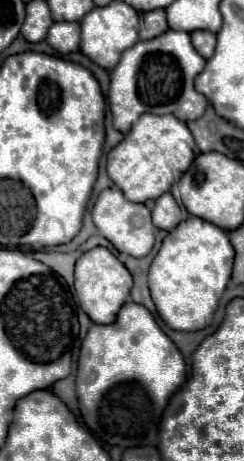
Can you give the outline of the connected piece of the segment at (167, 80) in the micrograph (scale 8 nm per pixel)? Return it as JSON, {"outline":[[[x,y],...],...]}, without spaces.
{"outline":[[[169,29],[159,37],[137,41],[133,47],[125,49],[117,67],[111,71],[109,105],[115,129],[127,133],[141,113],[173,113],[181,121],[199,119],[205,113],[207,99],[195,91],[193,81],[203,67],[205,59],[193,49],[191,37],[185,31]]]}

